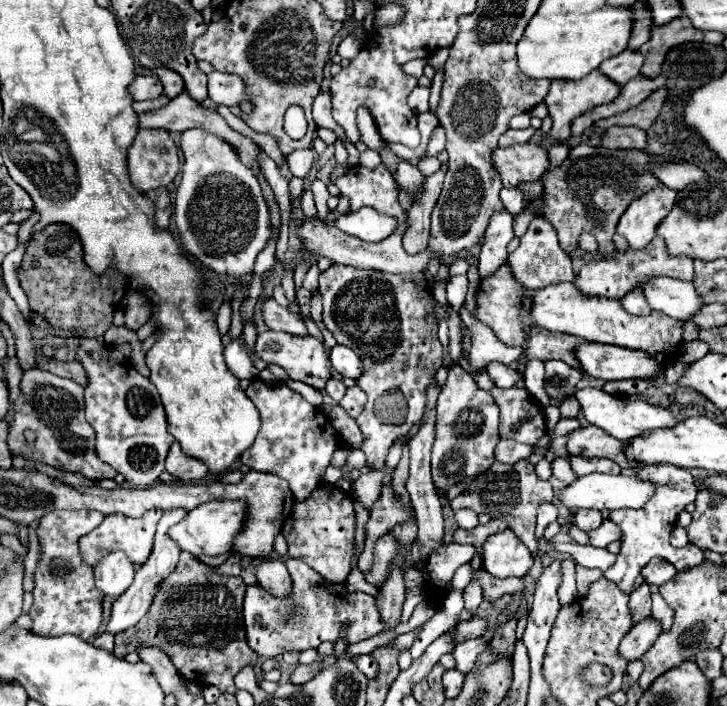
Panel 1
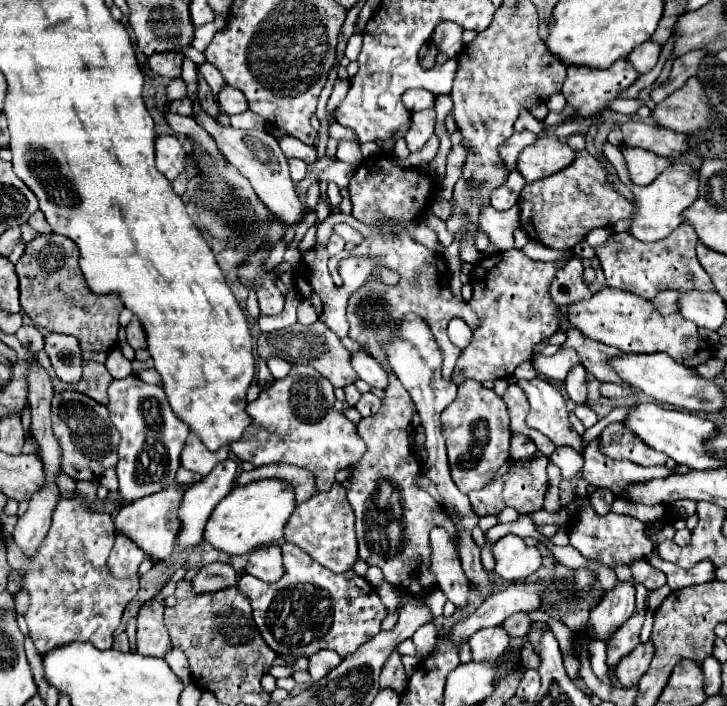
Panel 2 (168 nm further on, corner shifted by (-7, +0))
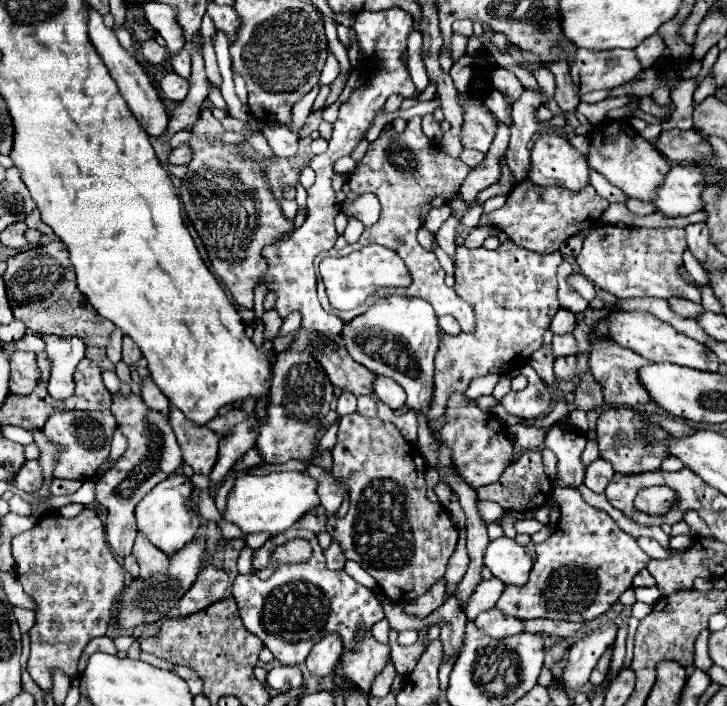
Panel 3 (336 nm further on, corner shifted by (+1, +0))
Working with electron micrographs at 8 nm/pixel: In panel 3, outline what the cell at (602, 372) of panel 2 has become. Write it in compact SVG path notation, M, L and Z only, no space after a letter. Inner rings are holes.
M590 340L590 360L588 360L588 366L590 366L594 378L604 388L606 404L612 404L612 406L624 404L624 406L632 406L632 408L642 408L648 402L652 402L652 398L648 396L648 390L638 380L638 370L644 364L650 364L650 362L644 360L640 354L628 350L628 348L620 348L620 344L614 344L614 342L608 342L608 340L600 340L600 342Z

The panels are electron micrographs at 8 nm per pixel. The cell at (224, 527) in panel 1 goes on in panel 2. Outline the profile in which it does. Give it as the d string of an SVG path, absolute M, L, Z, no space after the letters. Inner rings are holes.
M258 480L246 486L234 486L228 496L212 510L204 526L204 542L226 554L246 554L254 548L280 540L284 526L294 512L294 492L282 480Z

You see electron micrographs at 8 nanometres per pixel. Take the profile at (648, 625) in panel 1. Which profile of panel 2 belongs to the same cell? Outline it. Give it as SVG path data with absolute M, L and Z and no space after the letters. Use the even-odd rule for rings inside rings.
M652 640L638 644L626 658L620 660L620 664L616 666L616 676L620 680L620 684L624 688L630 688L632 684L636 684L642 674L648 670L648 664L654 656L654 648L652 648Z

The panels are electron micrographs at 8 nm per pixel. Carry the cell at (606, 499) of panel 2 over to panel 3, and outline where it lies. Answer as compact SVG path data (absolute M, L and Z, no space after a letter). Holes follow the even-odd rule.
M596 458L594 462L590 462L586 466L586 478L584 478L584 484L592 490L592 492L598 492L602 494L606 484L612 480L614 476L614 470L612 470L612 464L608 464L604 458Z

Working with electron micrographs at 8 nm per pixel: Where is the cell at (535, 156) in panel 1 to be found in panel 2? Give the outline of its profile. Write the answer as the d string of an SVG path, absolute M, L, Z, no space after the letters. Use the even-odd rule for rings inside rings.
M540 136L532 146L520 152L516 170L526 182L534 182L566 168L572 160L574 150L566 142L554 136Z

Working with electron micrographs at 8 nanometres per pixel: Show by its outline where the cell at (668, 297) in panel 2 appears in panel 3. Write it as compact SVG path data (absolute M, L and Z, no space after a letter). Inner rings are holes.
M672 298L672 300L668 300L668 304L676 314L680 314L684 318L694 318L696 320L700 316L700 312L704 312L702 304L694 304L694 302L688 302L684 298Z

